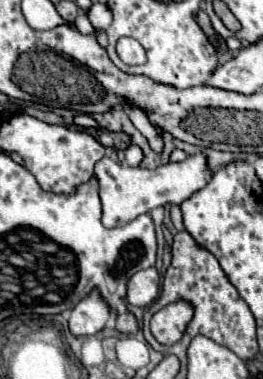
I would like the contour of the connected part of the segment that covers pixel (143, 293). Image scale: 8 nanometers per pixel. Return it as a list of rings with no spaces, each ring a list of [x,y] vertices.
[[[155,268],[139,270],[127,288],[127,302],[131,306],[149,306],[159,294],[159,274]]]

